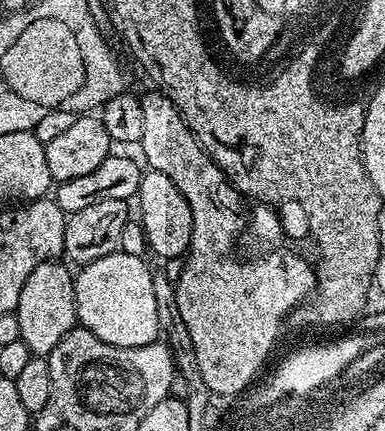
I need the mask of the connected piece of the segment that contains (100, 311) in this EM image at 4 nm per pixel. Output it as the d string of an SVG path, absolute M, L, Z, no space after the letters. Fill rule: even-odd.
M117 250L106 254L106 258L98 258L98 262L83 265L74 276L79 327L90 330L90 334L102 338L102 342L110 342L110 346L133 348L157 343L162 331L150 264L146 261L144 256Z

